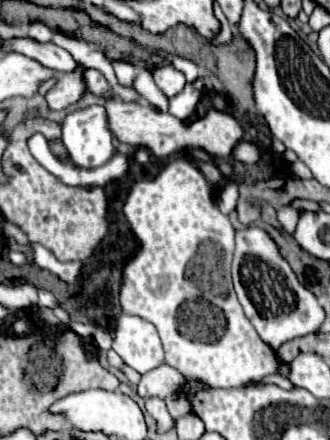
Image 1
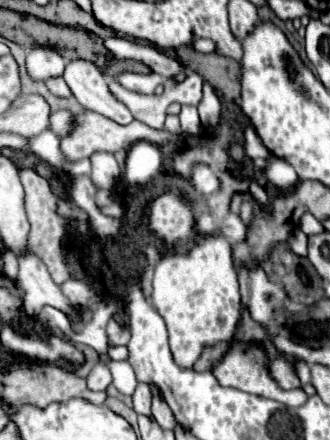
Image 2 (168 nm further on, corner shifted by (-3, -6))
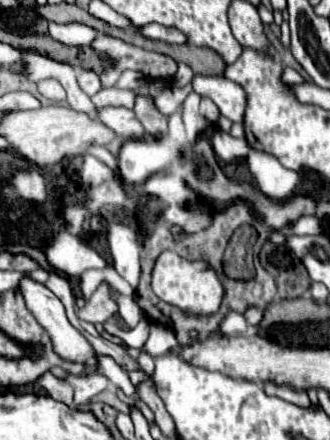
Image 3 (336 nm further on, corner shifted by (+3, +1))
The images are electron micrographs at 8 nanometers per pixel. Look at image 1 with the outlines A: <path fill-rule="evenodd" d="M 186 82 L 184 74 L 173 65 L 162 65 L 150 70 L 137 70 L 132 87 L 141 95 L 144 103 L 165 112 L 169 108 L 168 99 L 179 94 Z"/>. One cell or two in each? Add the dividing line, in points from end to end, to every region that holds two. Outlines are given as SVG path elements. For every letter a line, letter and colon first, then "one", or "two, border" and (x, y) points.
A: two, border (149, 70), (154, 83), (168, 98)

